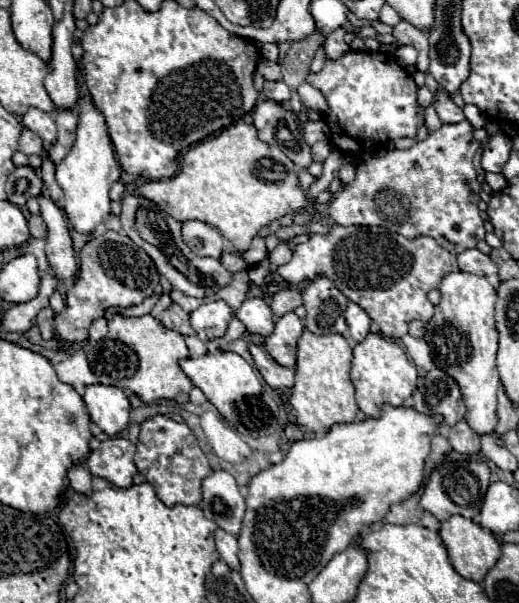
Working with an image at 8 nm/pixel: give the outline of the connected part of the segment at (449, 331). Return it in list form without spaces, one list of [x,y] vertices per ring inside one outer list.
[[[454,272],[448,274],[442,284],[438,286],[438,290],[442,292],[442,302],[436,306],[436,312],[432,316],[432,320],[426,324],[426,336],[424,340],[428,342],[430,350],[432,350],[432,358],[434,364],[438,368],[442,368],[446,374],[450,374],[462,394],[464,394],[464,402],[466,402],[466,422],[468,426],[478,434],[496,434],[496,390],[500,384],[500,376],[496,370],[496,348],[498,348],[498,332],[494,326],[494,304],[496,304],[496,290],[500,285],[500,279],[497,276],[489,277],[488,280],[484,276],[476,276],[470,272]]]

